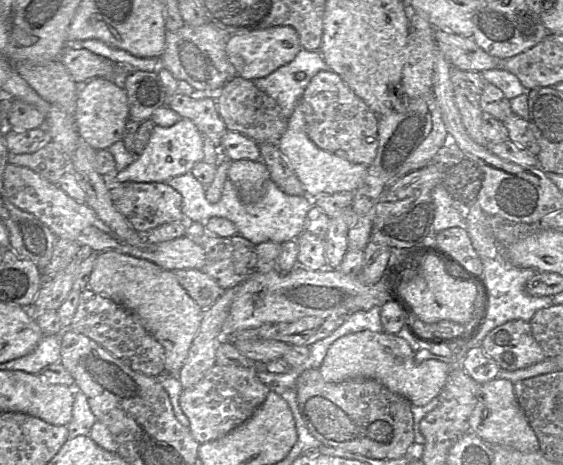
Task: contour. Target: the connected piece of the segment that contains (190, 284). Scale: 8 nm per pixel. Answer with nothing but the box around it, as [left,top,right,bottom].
[172,269,224,310]

